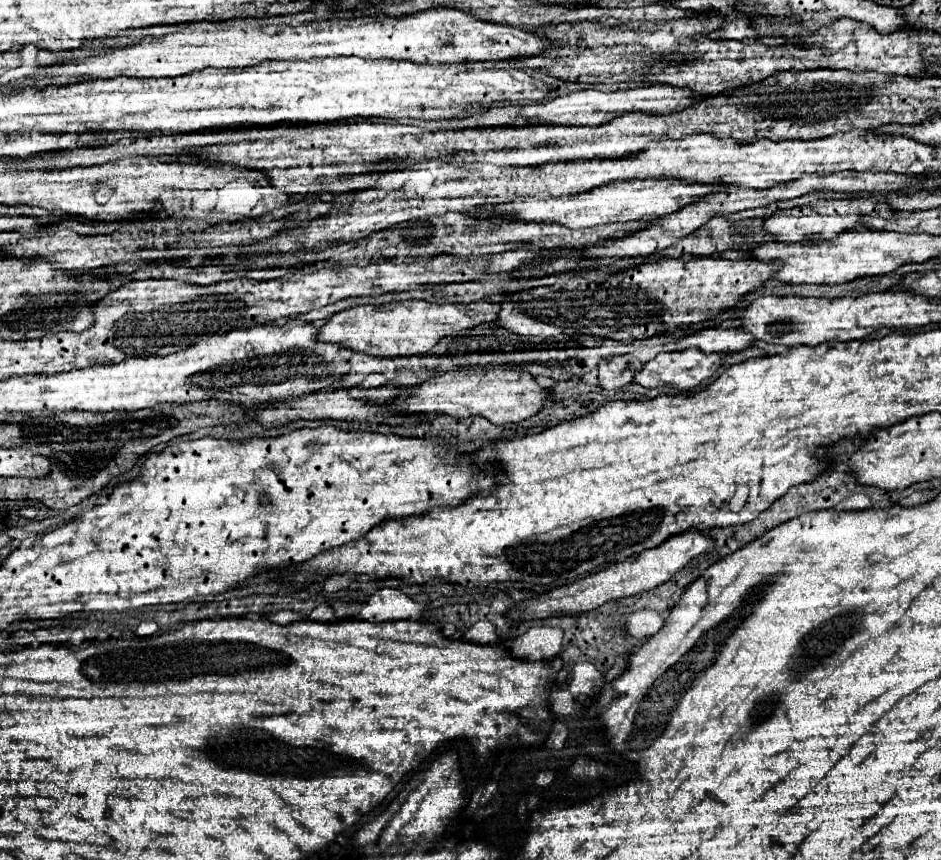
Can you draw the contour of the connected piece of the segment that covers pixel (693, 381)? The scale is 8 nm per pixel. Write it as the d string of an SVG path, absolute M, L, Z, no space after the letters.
M696 349L660 353L650 359L634 377L634 383L654 389L654 387L676 387L694 389L702 381L710 379L720 367L720 355L706 355Z

